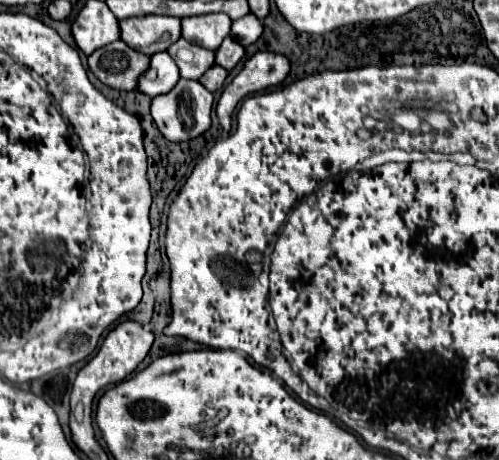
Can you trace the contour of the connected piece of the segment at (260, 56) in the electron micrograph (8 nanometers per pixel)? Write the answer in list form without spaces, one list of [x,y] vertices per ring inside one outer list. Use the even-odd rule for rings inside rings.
[[[257,51],[249,57],[237,77],[223,89],[217,101],[217,117],[225,131],[231,129],[231,113],[237,103],[257,91],[279,85],[289,73],[287,57],[271,51]]]

